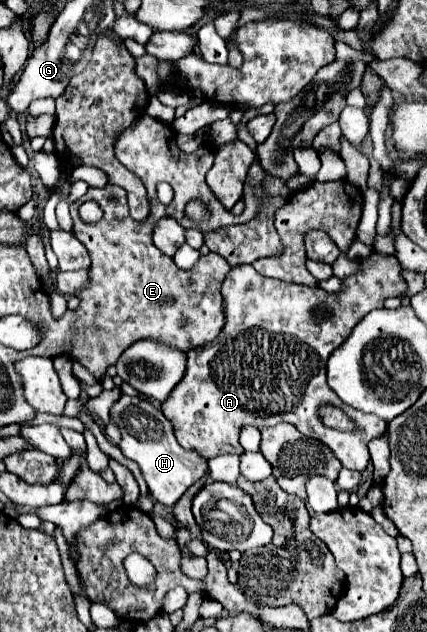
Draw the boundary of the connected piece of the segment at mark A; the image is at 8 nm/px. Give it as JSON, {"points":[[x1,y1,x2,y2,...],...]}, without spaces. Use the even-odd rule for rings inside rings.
{"points":[[372,253,362,259,358,273,344,277,342,289,338,293,326,293,318,287,294,285,264,277,251,264,234,267,221,287,226,311,226,325,222,333,212,343,188,351,186,375,172,391,170,399,162,405,166,419,172,423,176,439,180,439,186,449,196,449,204,459,212,459,220,453,242,455,238,435,244,425,256,425,258,429,264,429,284,421,294,425,308,439,316,439,330,447,330,451,334,451,344,467,356,471,366,469,366,465,370,463,368,441,384,435,388,423,376,415,366,415,348,405,346,409,342,409,342,401,334,395,334,391,330,391,326,383,326,361,330,353,346,341,346,337,366,313,370,313,372,309,380,309,388,297,398,297,402,295,402,291,406,291,406,283,400,277,398,259,380,253],[314,307,322,307,322,321,312,313],[320,405,334,405,342,409,356,425,354,431,338,431,326,427,318,415]]}

